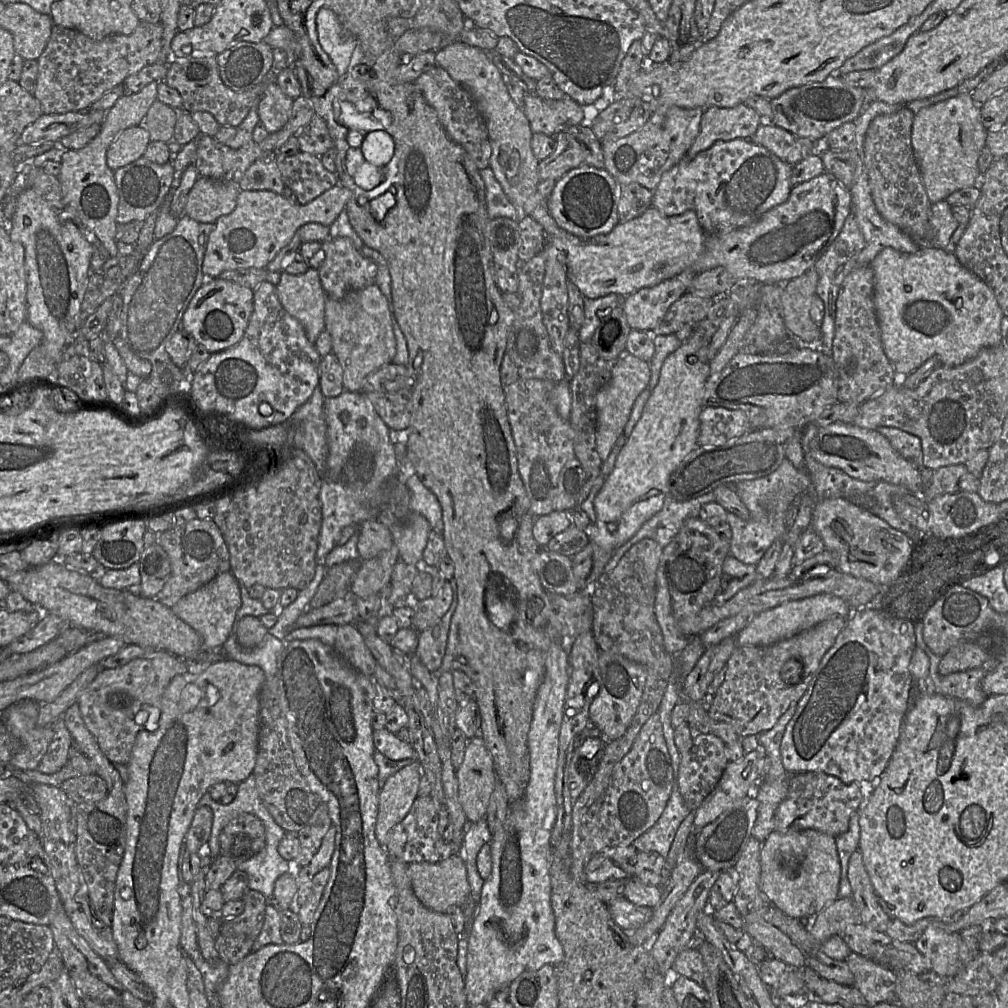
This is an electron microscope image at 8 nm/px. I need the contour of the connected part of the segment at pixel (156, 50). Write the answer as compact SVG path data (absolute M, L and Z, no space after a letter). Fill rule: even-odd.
M140 21L129 35L114 34L96 41L80 31L53 25L43 53L37 59L38 75L34 97L46 115L87 111L106 92L144 67L155 64L162 49L163 26Z

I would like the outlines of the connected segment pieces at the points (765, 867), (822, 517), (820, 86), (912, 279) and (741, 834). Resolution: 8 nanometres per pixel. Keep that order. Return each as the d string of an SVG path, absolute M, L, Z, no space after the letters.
M814 829L787 833L774 830L763 843L761 850L761 890L772 905L790 917L799 920L814 918L839 897L840 878L841 864L835 837L831 835Z
M840 497L817 501L811 527L822 539L825 549L835 557L835 569L869 580L882 589L887 588L903 571L913 551L913 543L905 533Z
M832 74L824 81L790 88L770 100L773 113L771 123L798 137L824 142L832 130L855 121L868 103L867 90L846 83L839 74Z
M926 247L914 253L884 248L871 262L874 272L874 305L884 352L896 373L906 376L928 359L937 358L942 366L957 366L972 360L981 349L1003 342L1003 312L991 288L960 264L954 253Z
M748 795L731 804L716 820L701 829L696 836L695 857L705 870L723 872L735 867L753 836L758 807L757 797Z

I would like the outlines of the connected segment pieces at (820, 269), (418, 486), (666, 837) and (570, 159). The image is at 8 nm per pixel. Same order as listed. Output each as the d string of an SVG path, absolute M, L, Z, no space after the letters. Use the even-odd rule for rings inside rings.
M851 212L846 218L844 225L830 247L823 253L815 264L819 281L816 288L817 296L824 303L824 318L820 326L821 338L813 346L831 355L832 341L835 334L836 301L845 277L858 266L858 257L865 246L864 237L859 229L855 215Z
M411 469L406 474L406 486L410 491L410 510L424 516L432 530L442 533L444 529L442 508L435 494L424 486Z
M674 773L669 801L654 826L634 840L637 851L657 852L666 858L680 824L691 811L681 796Z
M568 131L558 132L553 153L539 162L539 179L558 180L584 163L585 154L577 139Z

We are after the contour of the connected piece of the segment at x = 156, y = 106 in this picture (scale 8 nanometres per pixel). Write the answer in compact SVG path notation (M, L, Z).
M157 99L144 118L144 127L149 131L151 141L171 141L178 114L179 111Z

